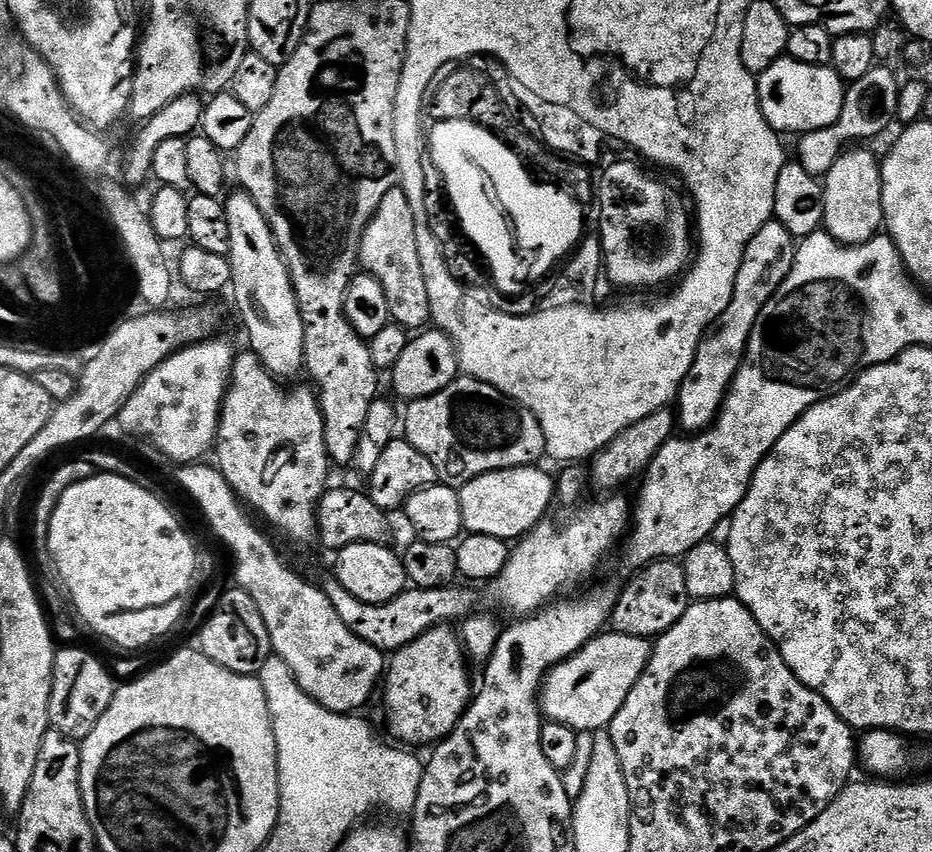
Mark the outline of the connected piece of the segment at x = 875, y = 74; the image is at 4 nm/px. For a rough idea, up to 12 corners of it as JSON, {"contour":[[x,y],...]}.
{"contour":[[874,66],[845,91],[839,121],[799,137],[799,163],[823,178],[847,147],[897,117],[901,85]]}

